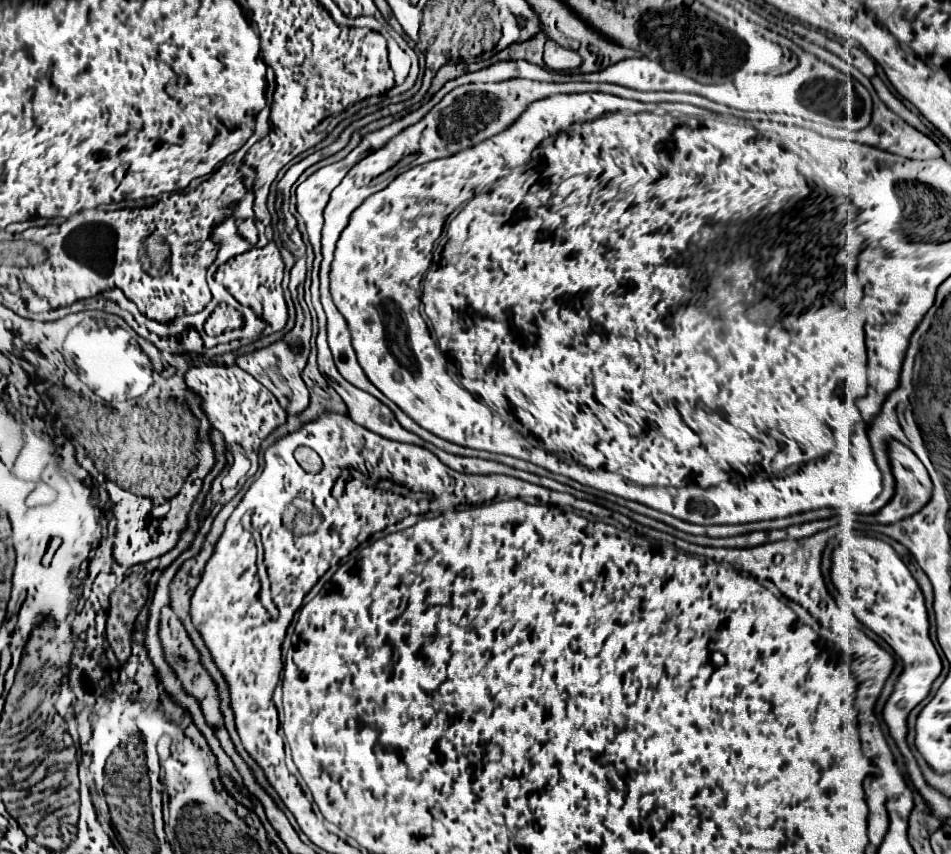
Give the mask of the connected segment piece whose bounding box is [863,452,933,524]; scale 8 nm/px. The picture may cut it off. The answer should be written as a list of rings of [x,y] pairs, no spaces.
[[[913,452],[911,458],[889,458],[889,462],[895,478],[895,494],[879,512],[863,516],[867,524],[899,522],[921,510],[931,498],[931,478]]]

